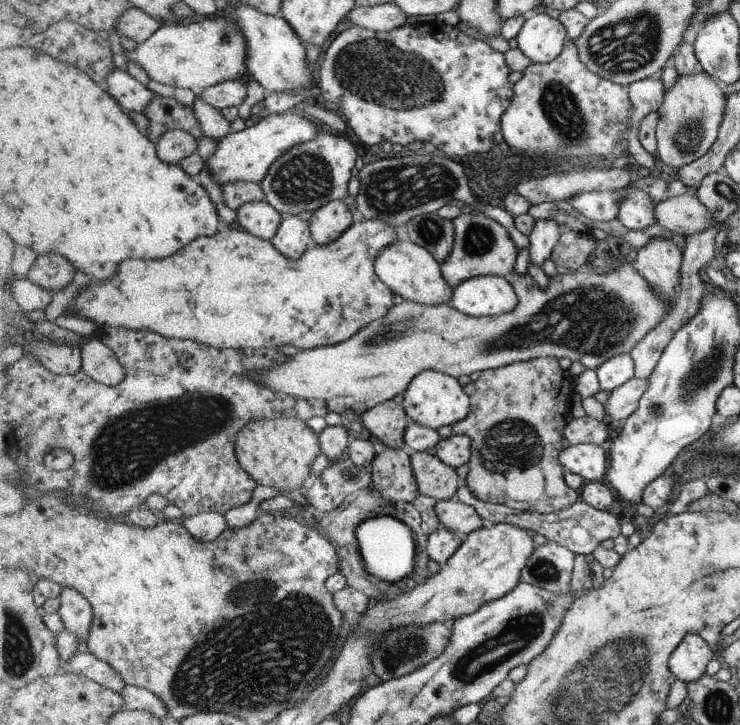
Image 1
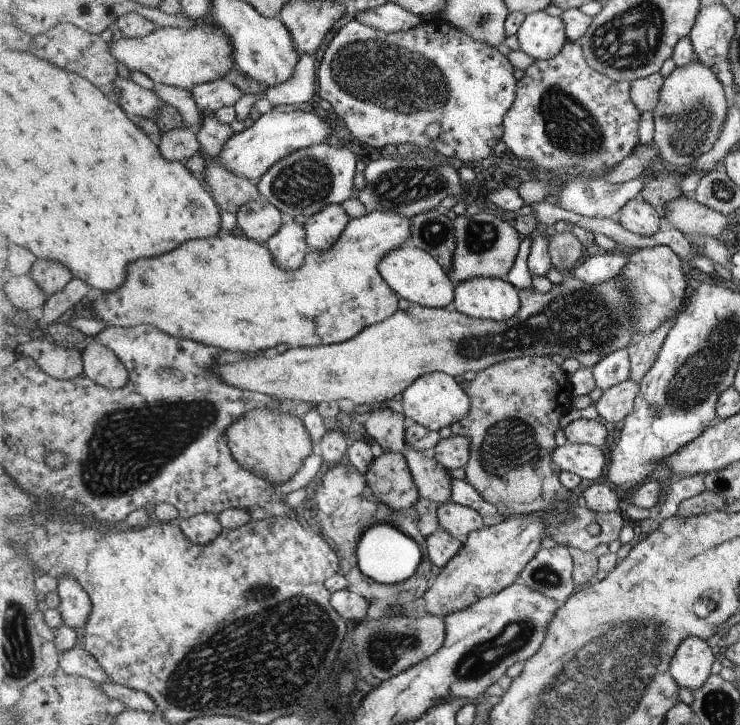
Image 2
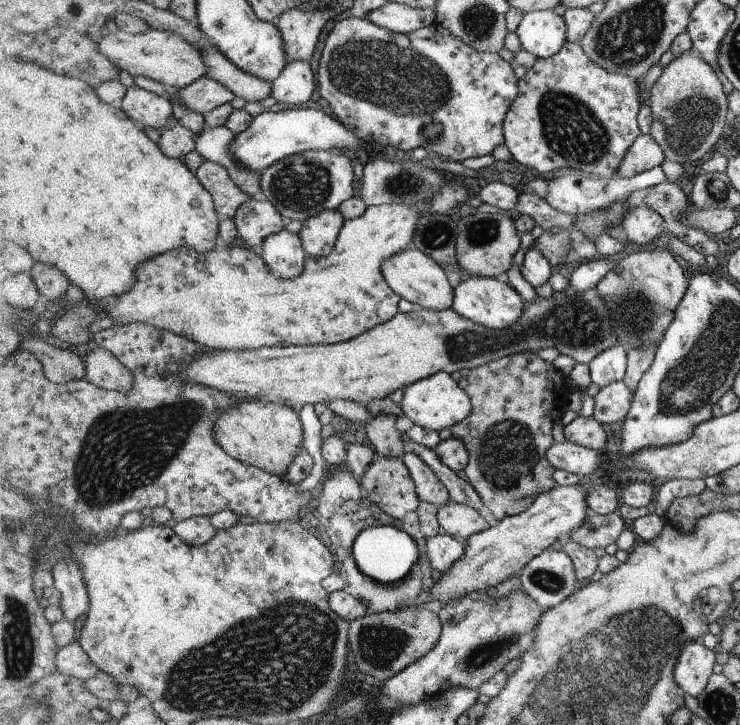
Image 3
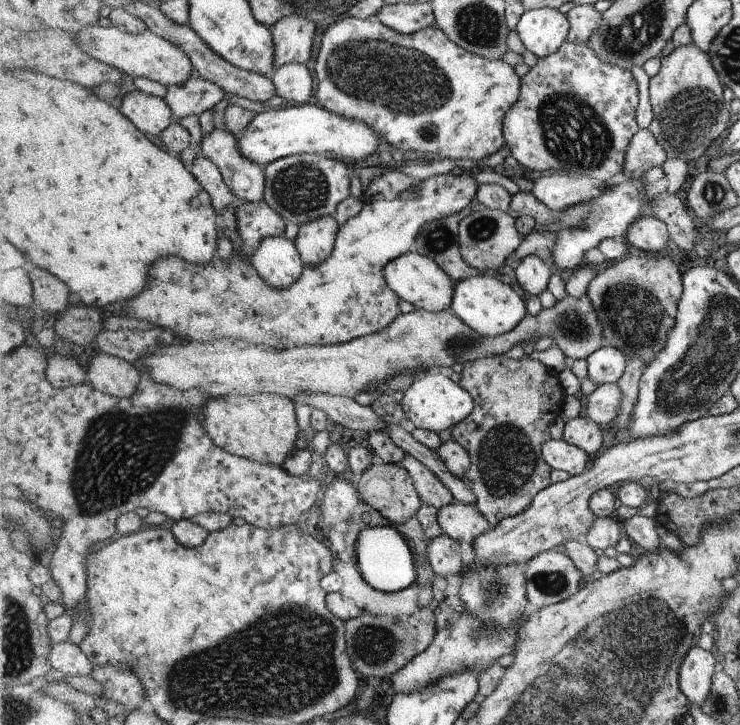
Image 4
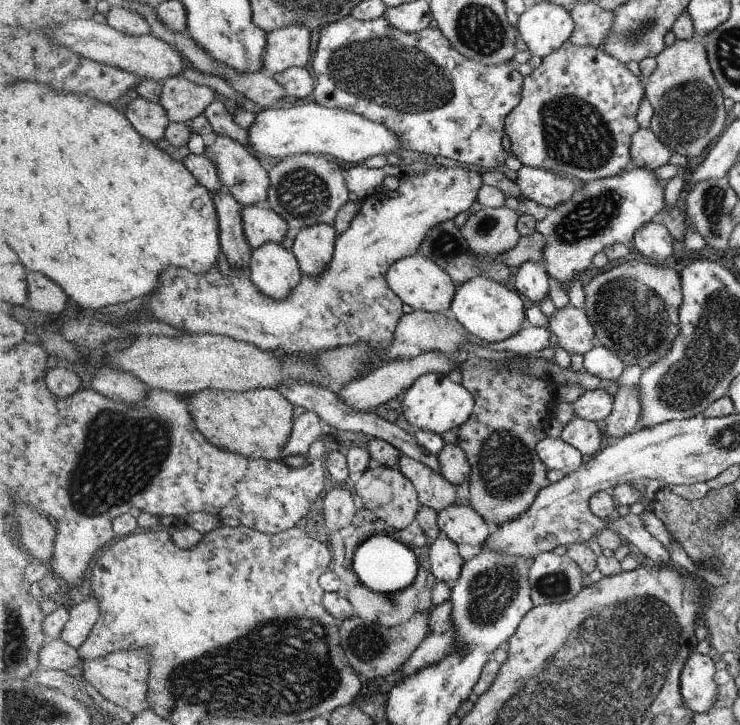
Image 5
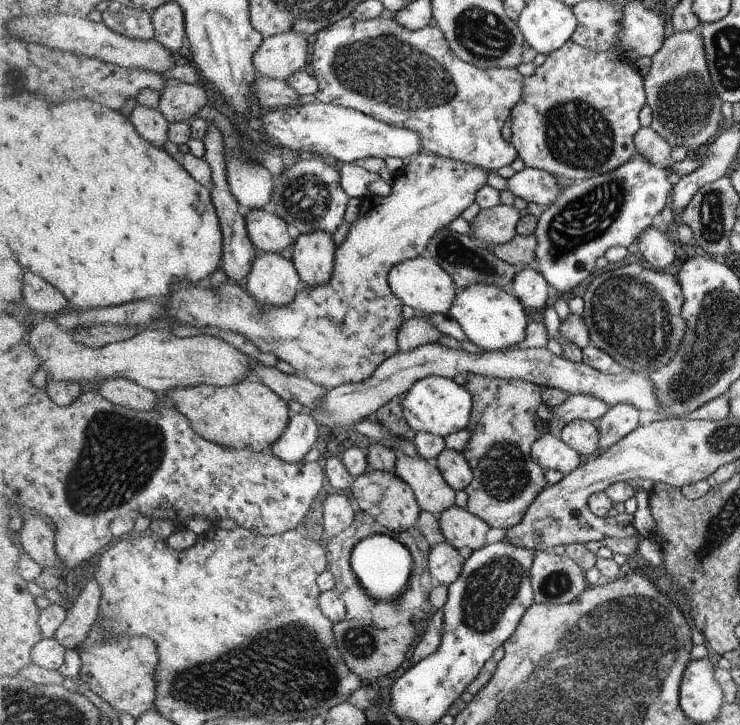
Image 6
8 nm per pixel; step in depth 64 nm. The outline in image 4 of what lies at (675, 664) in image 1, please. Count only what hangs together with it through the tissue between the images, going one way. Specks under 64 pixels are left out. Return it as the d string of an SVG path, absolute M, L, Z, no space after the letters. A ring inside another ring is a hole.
M696 645L686 652L681 665L681 691L691 703L701 706L711 692L714 668L716 668L714 654Z

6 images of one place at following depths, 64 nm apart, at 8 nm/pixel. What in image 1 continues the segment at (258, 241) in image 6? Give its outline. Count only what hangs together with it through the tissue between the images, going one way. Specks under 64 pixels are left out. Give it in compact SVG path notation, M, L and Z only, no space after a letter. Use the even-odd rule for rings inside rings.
M252 201L244 203L238 210L238 220L250 234L271 240L277 233L281 216L268 201Z

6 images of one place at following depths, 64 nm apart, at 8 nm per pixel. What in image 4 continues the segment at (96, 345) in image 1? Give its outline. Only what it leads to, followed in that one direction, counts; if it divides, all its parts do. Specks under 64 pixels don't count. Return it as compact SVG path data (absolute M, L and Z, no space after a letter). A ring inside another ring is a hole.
M100 353L91 360L91 384L105 393L126 398L134 396L141 378L141 372L131 362L112 353Z

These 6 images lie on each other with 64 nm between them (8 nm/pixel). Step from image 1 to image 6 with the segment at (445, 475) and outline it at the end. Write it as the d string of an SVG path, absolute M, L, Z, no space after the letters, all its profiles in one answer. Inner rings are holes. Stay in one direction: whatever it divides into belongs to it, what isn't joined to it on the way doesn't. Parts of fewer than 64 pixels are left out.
M403 453L398 456L395 462L394 472L413 487L414 494L422 511L431 512L433 515L439 516L446 509L455 505L455 490L445 481L445 477L434 462L428 462L422 457L410 458L408 455L404 456Z

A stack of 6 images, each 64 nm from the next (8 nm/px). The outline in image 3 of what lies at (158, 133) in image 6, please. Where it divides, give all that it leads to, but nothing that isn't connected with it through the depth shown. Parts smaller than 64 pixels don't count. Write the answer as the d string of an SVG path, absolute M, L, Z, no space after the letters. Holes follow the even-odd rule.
M138 84L128 88L122 108L140 125L162 131L175 121L175 106L169 96L150 92Z

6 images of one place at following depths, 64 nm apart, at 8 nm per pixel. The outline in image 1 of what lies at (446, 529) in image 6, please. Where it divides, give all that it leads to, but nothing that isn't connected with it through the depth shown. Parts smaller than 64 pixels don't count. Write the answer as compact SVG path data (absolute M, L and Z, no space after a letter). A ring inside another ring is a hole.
M446 499L437 501L435 511L440 526L456 534L470 534L482 527L482 519L475 508L464 504L460 499Z

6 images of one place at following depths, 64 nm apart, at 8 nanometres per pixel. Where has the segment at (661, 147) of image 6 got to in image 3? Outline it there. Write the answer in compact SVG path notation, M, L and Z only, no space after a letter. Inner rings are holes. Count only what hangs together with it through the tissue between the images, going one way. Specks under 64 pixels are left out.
M650 134L643 135L633 142L632 148L625 154L616 172L617 178L636 176L654 167L660 167L665 160L665 154L660 145Z

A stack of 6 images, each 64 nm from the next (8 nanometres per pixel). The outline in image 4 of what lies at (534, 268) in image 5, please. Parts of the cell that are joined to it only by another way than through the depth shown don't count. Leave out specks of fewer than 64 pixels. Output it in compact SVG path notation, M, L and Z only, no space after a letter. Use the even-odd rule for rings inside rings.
M538 255L524 257L516 268L516 280L522 289L534 296L547 289L553 268Z

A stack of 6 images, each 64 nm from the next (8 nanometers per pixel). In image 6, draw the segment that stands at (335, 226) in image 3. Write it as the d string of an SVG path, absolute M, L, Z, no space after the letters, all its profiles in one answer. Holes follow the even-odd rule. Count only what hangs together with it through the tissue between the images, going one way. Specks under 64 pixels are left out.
M322 230L294 238L292 262L303 286L324 286L334 270L336 247L330 235Z

